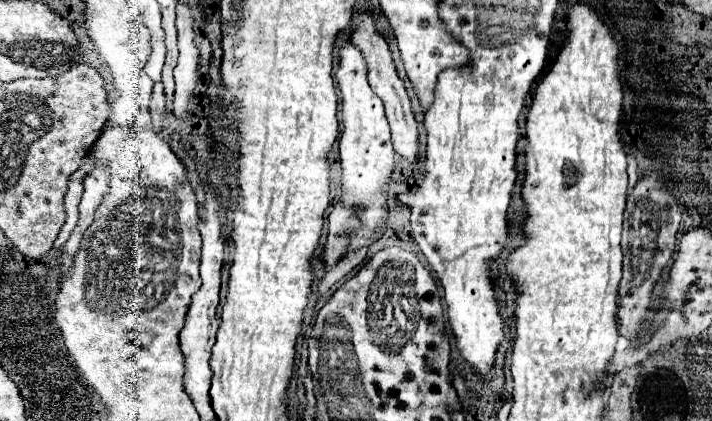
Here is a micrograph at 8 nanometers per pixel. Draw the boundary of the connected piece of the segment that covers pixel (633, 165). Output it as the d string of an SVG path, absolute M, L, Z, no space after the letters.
M627 155L628 194L638 181L637 163L634 156Z

